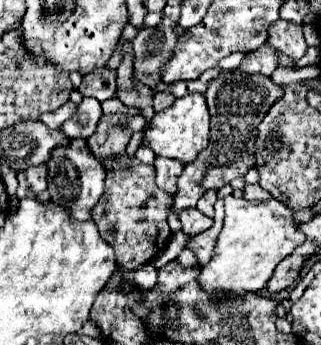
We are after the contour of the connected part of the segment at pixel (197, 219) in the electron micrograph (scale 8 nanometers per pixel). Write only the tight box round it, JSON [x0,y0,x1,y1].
[180,209,212,237]

